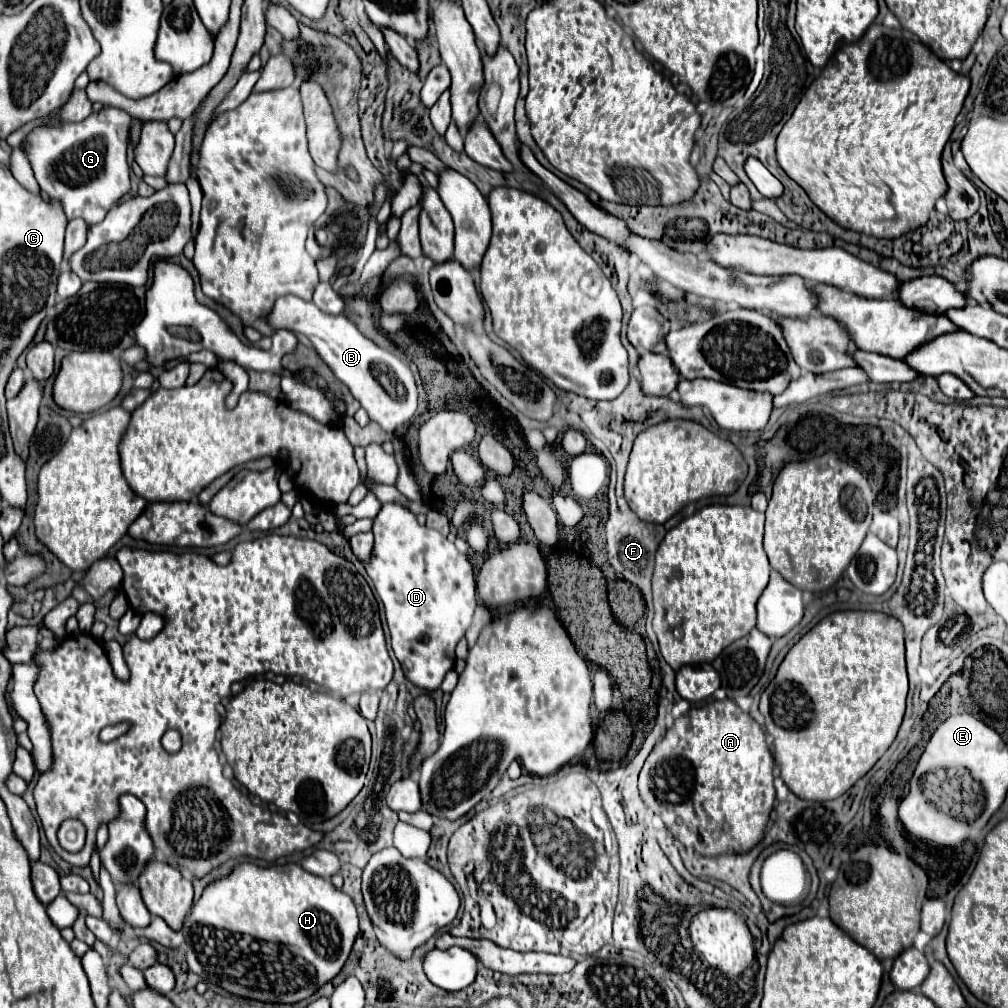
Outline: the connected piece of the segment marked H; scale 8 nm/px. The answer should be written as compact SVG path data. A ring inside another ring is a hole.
M241 863L233 869L231 875L207 885L201 899L193 905L191 913L187 915L183 931L191 945L191 949L187 949L189 969L201 975L205 983L219 985L221 989L245 999L295 1005L311 997L325 983L339 975L359 935L359 921L353 899L349 895L335 889L331 881L307 873L297 863L263 869L253 863Z

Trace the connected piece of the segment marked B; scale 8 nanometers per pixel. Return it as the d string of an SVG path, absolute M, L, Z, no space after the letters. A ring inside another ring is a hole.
M285 295L275 301L275 307L271 311L269 323L279 329L293 329L303 333L315 347L315 351L321 355L321 359L331 367L333 375L345 383L351 391L351 395L361 403L361 407L369 413L371 421L379 423L385 431L395 431L399 425L409 421L417 411L417 389L413 381L411 369L401 363L393 353L377 347L373 341L369 341L365 335L359 333L359 329L345 317L335 317L319 311L313 303L303 301L295 295ZM385 367L391 375L395 375L397 383L403 387L403 393L391 395L387 389L379 383L377 373Z

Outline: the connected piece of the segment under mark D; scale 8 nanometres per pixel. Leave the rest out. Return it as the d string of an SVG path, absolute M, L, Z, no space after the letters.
M387 503L375 517L373 525L375 545L367 563L363 563L367 575L371 577L377 595L385 605L385 617L391 633L391 647L399 659L407 681L417 685L423 691L439 689L445 673L455 665L455 647L471 625L473 611L477 607L475 595L475 573L473 565L465 555L461 555L455 545L435 529L419 525L415 515L397 505Z

